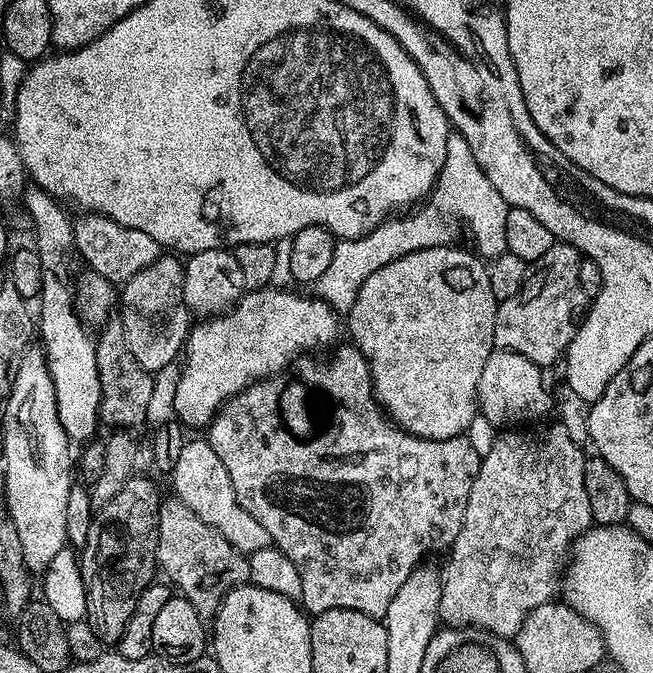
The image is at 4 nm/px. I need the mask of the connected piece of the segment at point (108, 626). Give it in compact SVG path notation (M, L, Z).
M134 474L95 513L88 543L79 557L81 574L84 576L88 624L106 646L119 645L126 622L146 590L157 579L156 521L160 515L162 495L156 489L153 477Z

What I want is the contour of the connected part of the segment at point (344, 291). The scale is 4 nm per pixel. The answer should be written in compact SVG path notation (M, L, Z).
M451 131L447 138L446 160L427 200L411 212L389 217L365 236L350 240L339 239L333 260L322 277L314 283L315 295L337 314L348 313L354 306L354 298L362 282L366 282L375 271L414 250L451 243L461 220L477 241L475 247L483 257L500 256L507 251L506 221L510 208L511 205L486 178L466 138Z

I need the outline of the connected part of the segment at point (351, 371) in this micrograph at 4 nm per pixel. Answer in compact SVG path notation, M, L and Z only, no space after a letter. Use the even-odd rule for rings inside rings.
M351 343L342 344L329 358L328 368L320 360L300 358L291 365L287 374L277 374L269 376L266 380L257 380L247 388L243 388L236 396L231 396L216 411L212 423L207 425L206 439L214 454L222 458L222 466L226 466L226 474L230 474L230 482L234 486L234 494L242 510L258 518L266 534L270 534L272 544L281 548L286 558L290 558L290 562L298 566L298 578L302 578L300 600L303 611L315 614L326 610L358 610L364 614L383 618L394 594L398 594L406 578L410 578L412 571L423 561L420 559L427 552L443 553L452 547L454 538L462 526L462 518L466 514L466 502L470 498L470 486L474 486L474 478L478 474L482 458L471 446L467 435L451 436L445 440L427 440L397 428L376 402L376 396L372 392L372 371L366 358ZM323 384L328 387L328 404L316 400L316 391Z

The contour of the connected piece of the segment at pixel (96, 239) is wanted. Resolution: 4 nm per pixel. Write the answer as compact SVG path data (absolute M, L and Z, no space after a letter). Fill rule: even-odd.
M80 214L80 217L72 220L72 242L75 251L80 251L81 258L88 263L87 267L114 286L122 286L130 278L134 278L138 270L150 266L150 262L162 255L160 244L154 242L150 234L95 214Z

